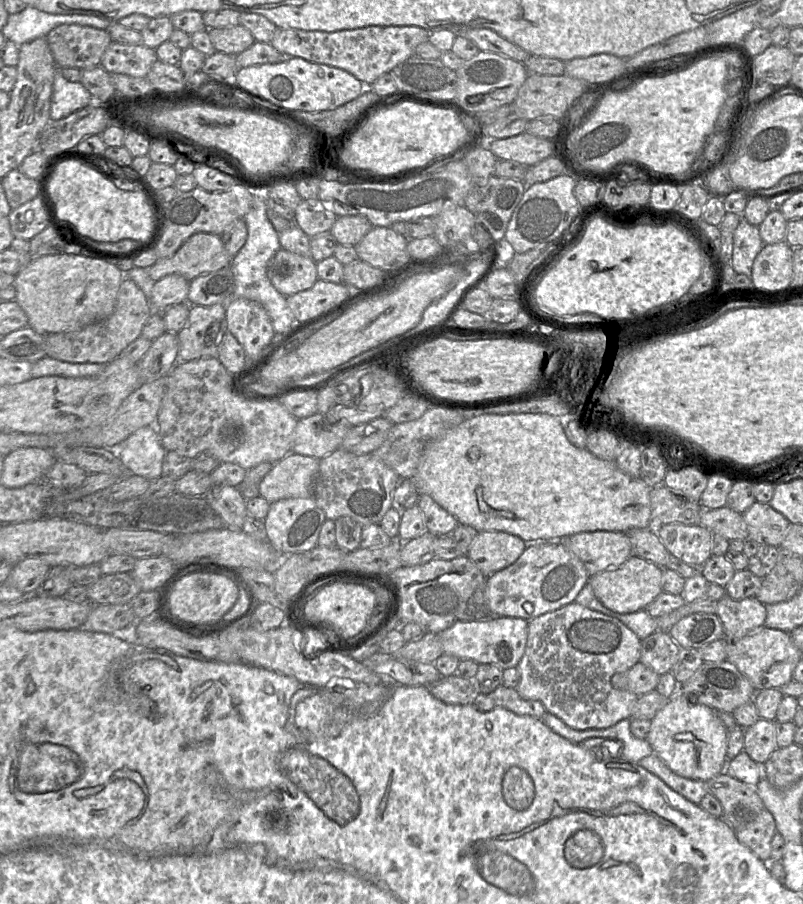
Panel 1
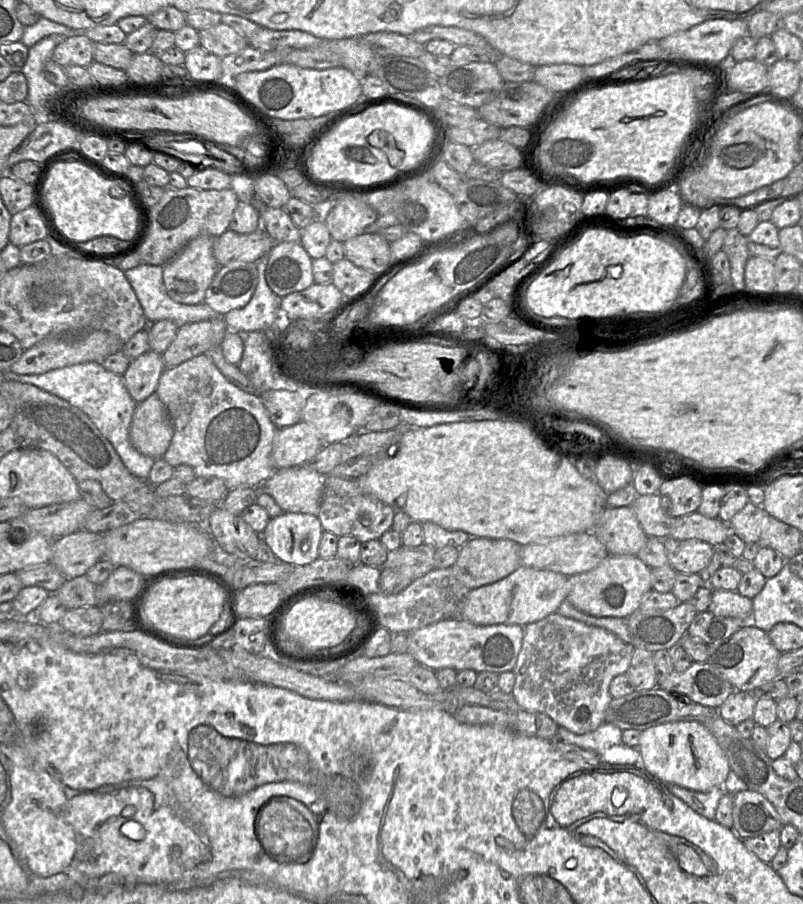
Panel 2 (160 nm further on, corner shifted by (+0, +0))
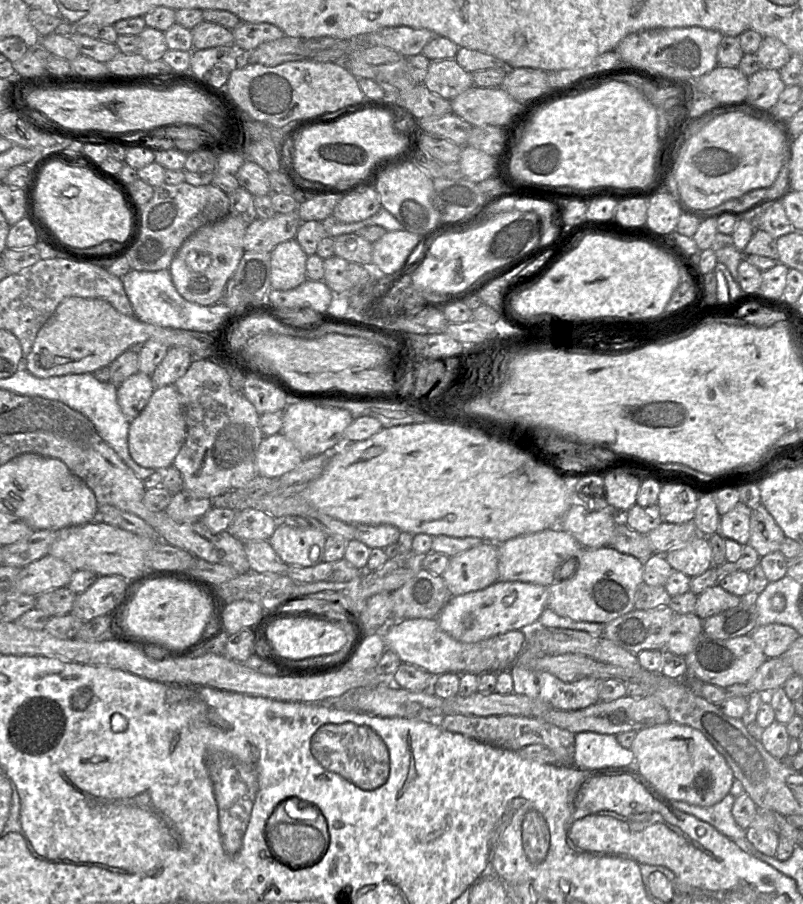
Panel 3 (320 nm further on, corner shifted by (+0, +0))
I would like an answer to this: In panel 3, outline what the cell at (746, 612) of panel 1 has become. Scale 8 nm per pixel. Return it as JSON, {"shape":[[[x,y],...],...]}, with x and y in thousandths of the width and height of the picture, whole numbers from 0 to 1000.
{"shape":[[[895,646],[878,652],[868,660],[866,679],[874,686],[919,670],[925,663]]]}

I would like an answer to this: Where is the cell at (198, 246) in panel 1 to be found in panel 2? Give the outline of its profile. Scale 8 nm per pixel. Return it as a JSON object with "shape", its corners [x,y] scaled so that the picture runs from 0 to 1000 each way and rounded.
{"shape":[[[286,253],[267,264],[265,281],[273,294],[286,289],[319,290],[330,283],[341,268],[326,253],[298,259]]]}

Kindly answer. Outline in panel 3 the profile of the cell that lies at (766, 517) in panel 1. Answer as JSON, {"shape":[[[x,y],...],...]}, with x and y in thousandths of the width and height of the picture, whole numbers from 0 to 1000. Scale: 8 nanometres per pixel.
{"shape":[[[920,555],[912,564],[897,572],[895,590],[924,604],[933,602],[936,563]]]}

